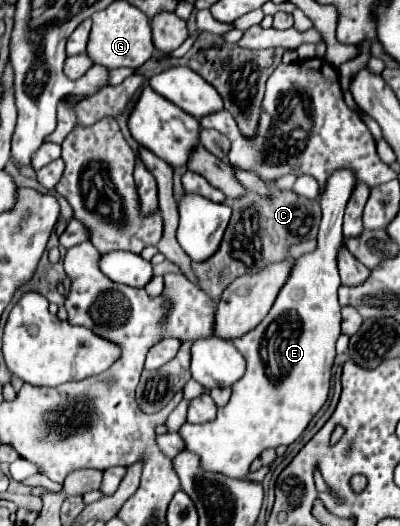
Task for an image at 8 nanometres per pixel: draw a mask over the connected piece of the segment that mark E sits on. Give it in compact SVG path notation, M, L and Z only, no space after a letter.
M336 171L326 185L326 191L320 195L322 205L322 221L320 221L320 233L318 233L318 247L312 253L306 253L298 259L294 259L294 267L290 271L290 279L280 289L270 313L262 319L260 325L256 325L252 331L248 331L244 337L234 341L234 347L242 353L246 359L246 375L234 383L232 397L226 407L218 409L218 415L214 421L194 425L184 423L178 433L184 439L184 445L188 451L198 455L200 467L210 473L220 473L228 477L244 477L248 475L248 469L252 461L270 447L290 445L294 443L302 431L308 427L312 417L320 411L324 405L328 391L330 391L330 375L332 375L332 363L336 357L336 339L340 335L340 303L336 297L336 291L340 287L340 275L338 275L338 251L346 247L346 239L342 235L342 217L344 207L352 195L354 177L350 171Z

